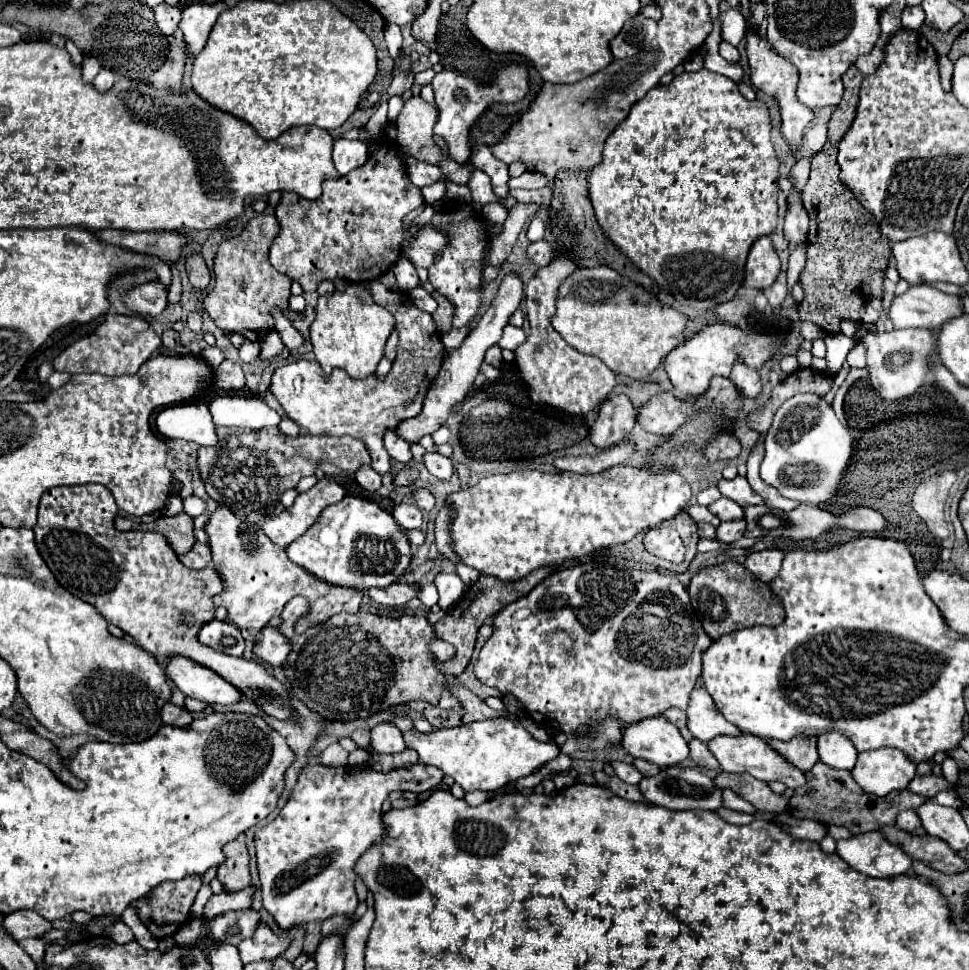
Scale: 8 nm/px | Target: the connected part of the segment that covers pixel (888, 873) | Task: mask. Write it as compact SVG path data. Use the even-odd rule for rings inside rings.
M879 832L837 840L837 854L853 870L873 878L899 876L911 868L911 858L895 844L889 844Z

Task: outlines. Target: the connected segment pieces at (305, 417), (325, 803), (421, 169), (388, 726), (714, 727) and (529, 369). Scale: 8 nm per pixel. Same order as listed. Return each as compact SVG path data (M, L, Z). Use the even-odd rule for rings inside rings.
M377 280L371 282L371 296L379 306L395 316L395 330L399 332L397 358L387 380L379 382L375 376L353 380L345 370L333 370L333 374L327 376L319 368L319 362L297 360L275 370L269 392L281 404L287 418L291 418L303 432L313 436L325 434L359 438L371 452L373 470L389 474L391 458L387 450L383 450L383 434L387 428L395 428L399 422L421 412L423 398L441 368L443 352L435 320L431 314L421 312L407 292L391 292Z
M307 764L295 788L289 794L289 800L281 808L279 816L255 832L255 850L257 850L257 870L261 880L261 902L263 908L273 916L275 924L281 930L301 928L311 922L323 922L335 914L353 914L357 908L355 894L355 872L353 866L359 856L383 836L381 826L381 806L387 796L395 790L407 790L423 794L427 790L439 788L443 784L443 772L435 766L413 764L409 768L397 768L391 772L375 772L371 766L343 766L329 768L321 764Z
M405 156L405 170L409 170L409 178L415 186L431 186L441 180L441 170L429 170L427 162L417 162L411 156Z
M381 722L371 728L371 750L375 754L395 754L405 750L401 730L391 722Z
M695 688L691 692L687 718L689 718L687 726L693 732L693 736L703 742L707 742L719 734L729 734L729 736L741 734L741 730L737 730L737 726L733 726L729 720L725 720L721 716L721 712L717 710L713 698L709 696L709 692L705 688Z
M557 254L551 266L537 268L533 278L529 280L527 294L527 316L531 322L531 334L523 344L515 350L515 366L519 370L521 382L527 386L527 394L537 404L549 404L561 412L573 416L585 416L593 412L613 390L617 374L607 370L607 366L597 356L585 356L569 346L557 330L551 326L551 318L555 314L557 292L561 282L565 282L567 274L573 274L579 264L563 254Z

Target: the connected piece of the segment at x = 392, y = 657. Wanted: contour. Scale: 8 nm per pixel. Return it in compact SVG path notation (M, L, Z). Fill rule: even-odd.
M293 598L285 610L281 612L281 634L285 634L291 642L291 654L287 664L293 664L293 668L301 670L301 702L305 702L311 710L319 712L321 716L329 720L359 720L369 718L375 712L387 710L395 704L405 704L411 700L425 700L439 708L453 708L459 714L463 714L463 708L459 702L451 696L451 692L445 686L445 676L435 668L433 656L443 660L453 658L455 646L437 640L433 626L427 622L425 616L401 616L401 618L387 618L371 612L357 612L357 614L337 614L331 620L327 620L321 626L309 628L305 634L297 636L293 634L293 624L307 612L309 604L305 598Z

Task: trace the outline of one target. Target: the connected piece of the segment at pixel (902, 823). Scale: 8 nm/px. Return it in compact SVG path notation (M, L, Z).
M905 810L905 812L901 812L897 816L895 826L901 828L901 830L907 830L907 832L913 832L913 830L917 830L921 826L921 820L919 820L919 816L917 816L915 810Z

